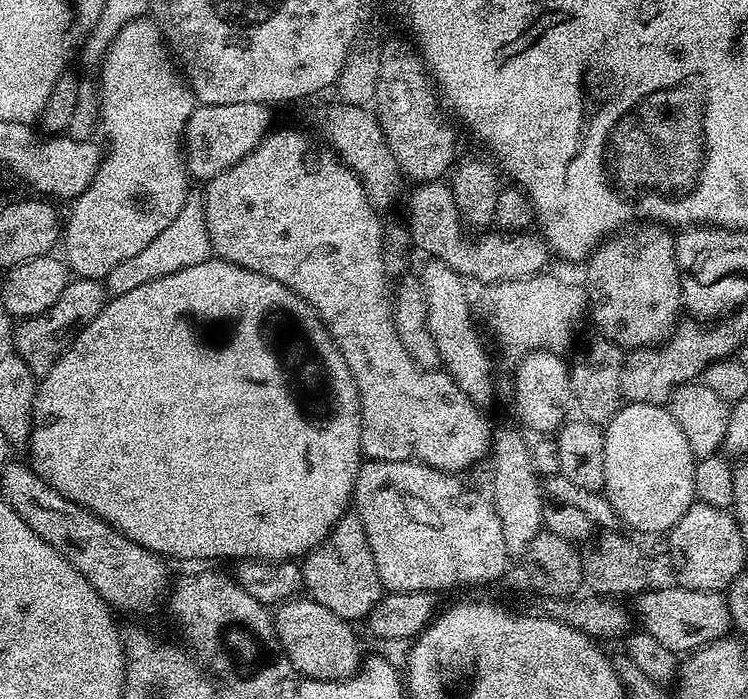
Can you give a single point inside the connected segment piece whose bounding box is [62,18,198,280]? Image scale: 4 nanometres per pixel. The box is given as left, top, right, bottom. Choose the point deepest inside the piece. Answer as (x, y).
(141, 184)

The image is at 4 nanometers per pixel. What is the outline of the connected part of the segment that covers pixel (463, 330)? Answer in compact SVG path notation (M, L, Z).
M428 258L424 269L418 272L424 294L428 298L428 329L438 348L443 371L456 383L458 390L470 398L470 402L481 410L488 410L496 396L496 376L492 373L492 360L476 333L472 321L472 304L468 301L465 277L459 276L446 262Z

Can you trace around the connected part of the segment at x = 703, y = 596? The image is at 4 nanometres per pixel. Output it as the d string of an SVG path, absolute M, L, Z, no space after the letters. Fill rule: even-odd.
M671 586L672 588L656 588L651 590L645 590L635 597L634 603L636 603L636 612L634 608L634 616L640 619L639 627L645 632L649 632L654 638L658 638L658 642L662 642L664 648L668 648L671 652L677 654L688 654L697 648L702 648L706 644L713 644L716 640L723 640L729 635L732 628L732 615L728 609L728 601L721 593L718 592L703 592L702 590L690 590L689 588L681 588L679 586Z

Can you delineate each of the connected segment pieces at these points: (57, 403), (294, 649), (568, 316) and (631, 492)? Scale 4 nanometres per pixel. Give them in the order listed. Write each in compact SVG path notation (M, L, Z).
M213 258L206 262L198 262L198 266L186 266L174 273L174 296L166 298L160 296L158 300L158 282L151 280L146 286L138 286L134 290L126 290L126 294L112 296L108 303L98 314L98 318L84 327L71 346L60 356L56 357L54 366L50 366L48 372L39 377L36 390L36 401L32 411L32 438L26 445L27 451L32 451L30 466L44 479L58 494L62 494L75 504L81 504L84 508L90 508L94 515L111 524L126 538L130 538L138 546L155 552L161 558L173 556L176 560L208 560L211 556L236 556L235 558L247 558L249 560L296 560L317 548L332 532L332 527L349 511L354 500L356 476L360 473L362 453L360 451L360 391L352 377L350 366L346 358L338 350L333 342L332 335L328 333L328 327L320 320L320 315L309 306L307 302L296 292L291 292L285 284L278 282L269 276L263 276L261 272L246 270L237 264L231 264L219 258Z
M293 598L275 609L276 633L280 639L279 651L296 669L301 677L310 680L347 680L361 667L360 644L352 633L353 625L338 614L326 610L326 606L311 598Z
M548 275L527 276L524 280L502 280L487 289L488 316L492 319L492 328L500 335L501 350L512 362L537 350L567 353L580 319L586 316L585 289L575 288L556 276Z
M625 403L616 416L603 429L606 446L606 482L604 492L614 506L617 517L640 532L667 533L686 514L686 510L696 500L694 490L694 470L697 457L692 455L686 442L686 434L674 422L667 407L659 404Z

